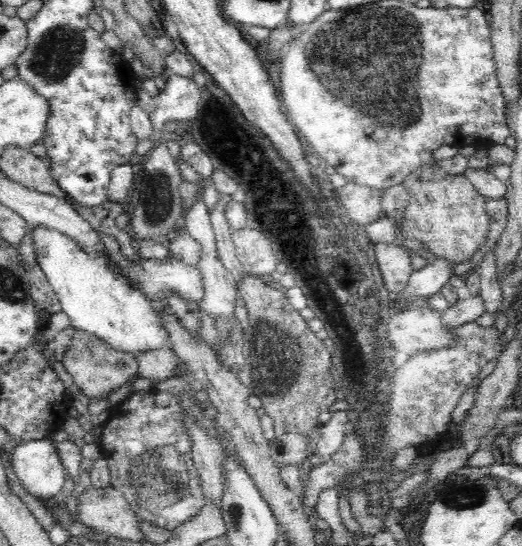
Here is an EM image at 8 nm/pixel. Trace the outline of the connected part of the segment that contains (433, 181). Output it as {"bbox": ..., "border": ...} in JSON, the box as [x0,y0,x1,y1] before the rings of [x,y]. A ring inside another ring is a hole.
{"bbox":[402,159,489,261],"border":[[[432,159],[427,165],[416,169],[404,179],[402,183],[410,195],[410,202],[406,207],[404,219],[402,219],[402,234],[408,238],[414,238],[424,244],[424,249],[430,253],[446,259],[446,261],[468,261],[472,257],[472,251],[478,251],[488,237],[489,217],[485,211],[486,199],[478,193],[474,185],[463,175],[446,173]]]}

